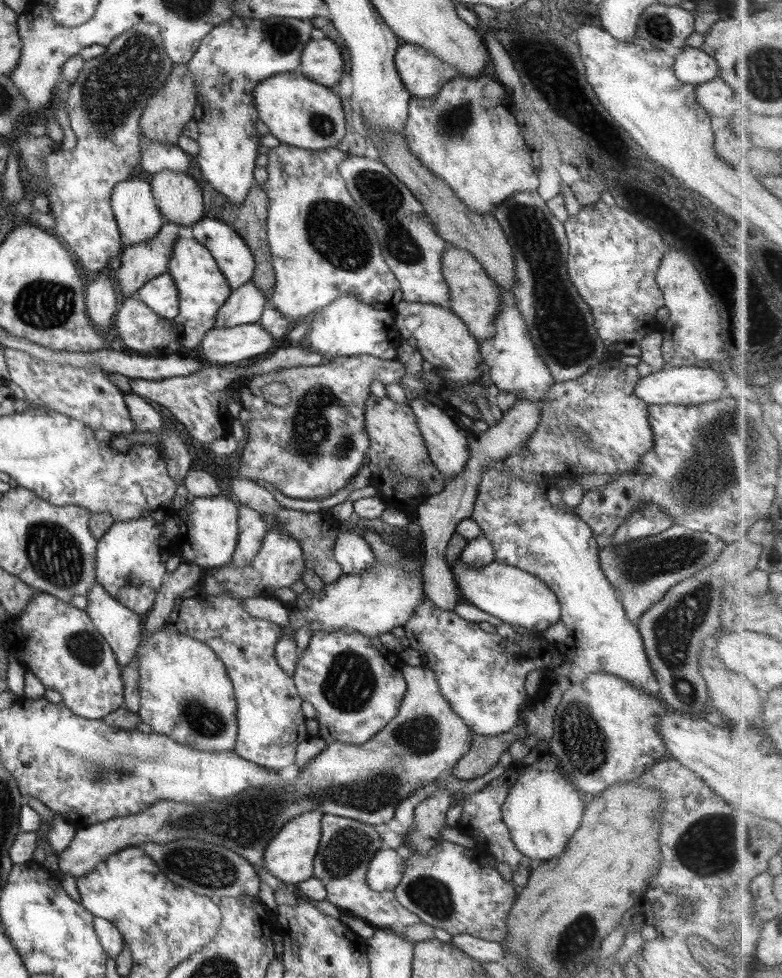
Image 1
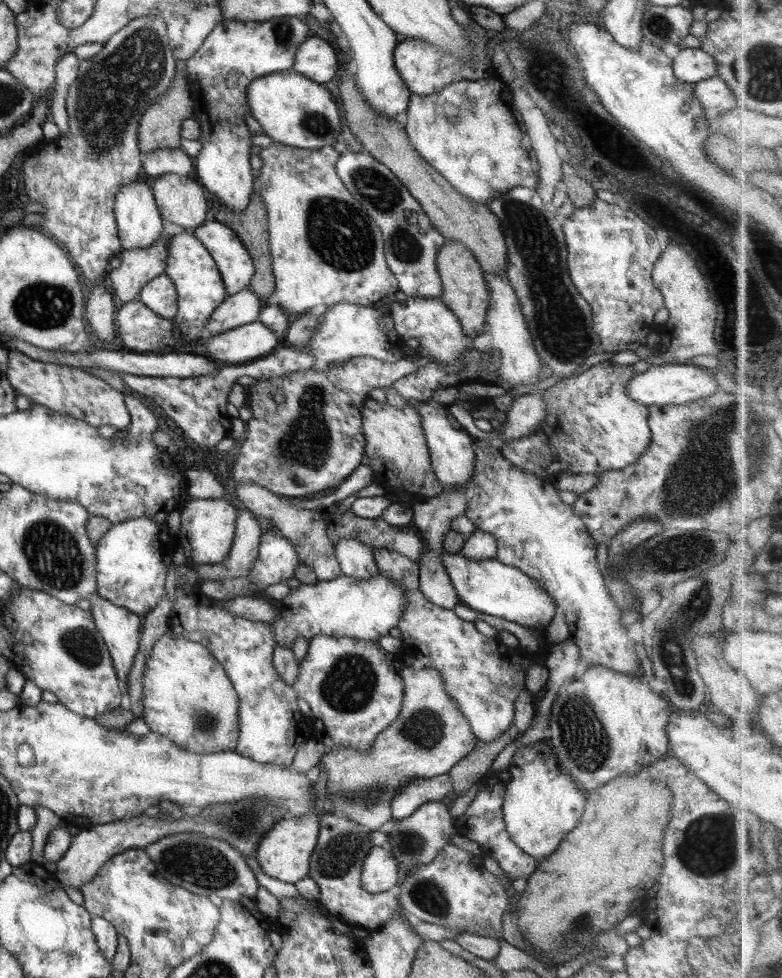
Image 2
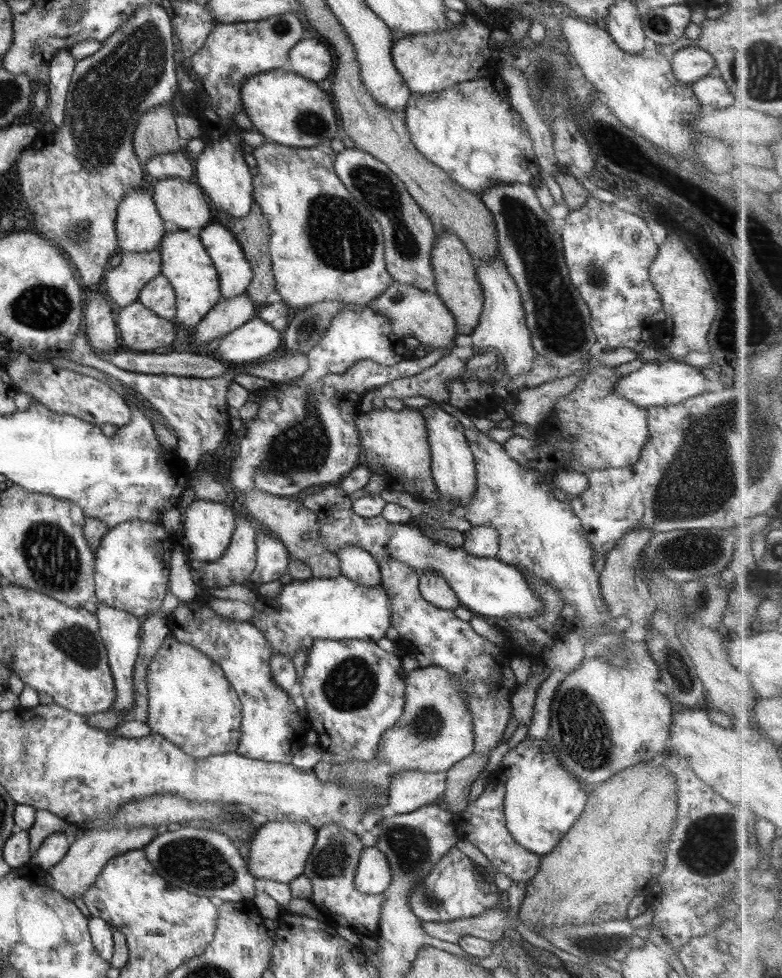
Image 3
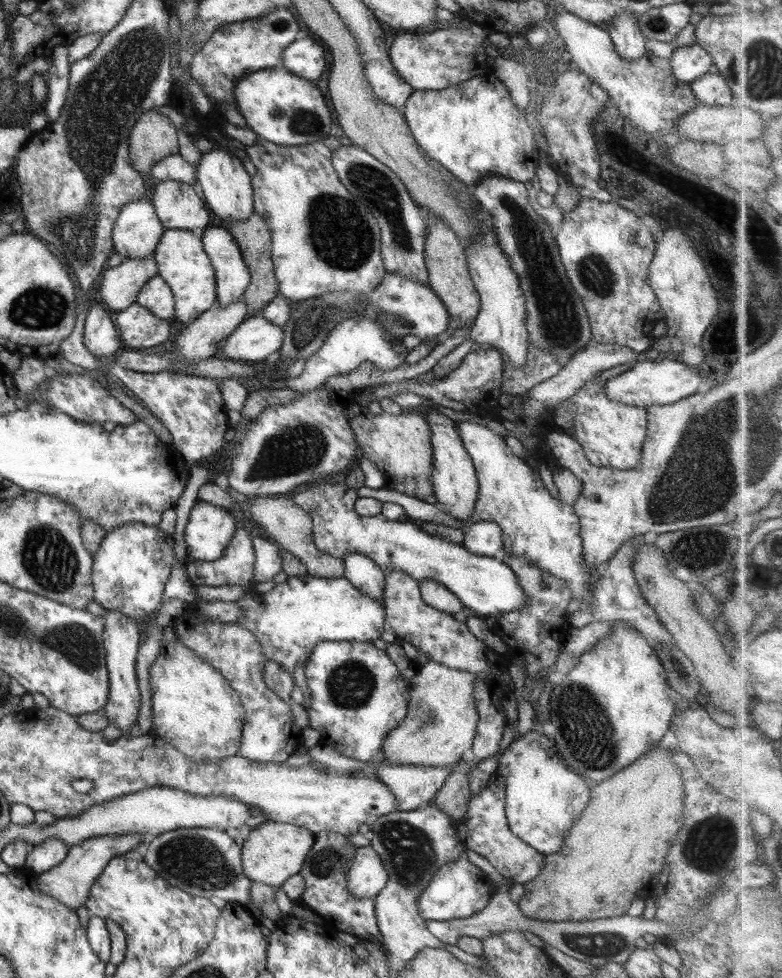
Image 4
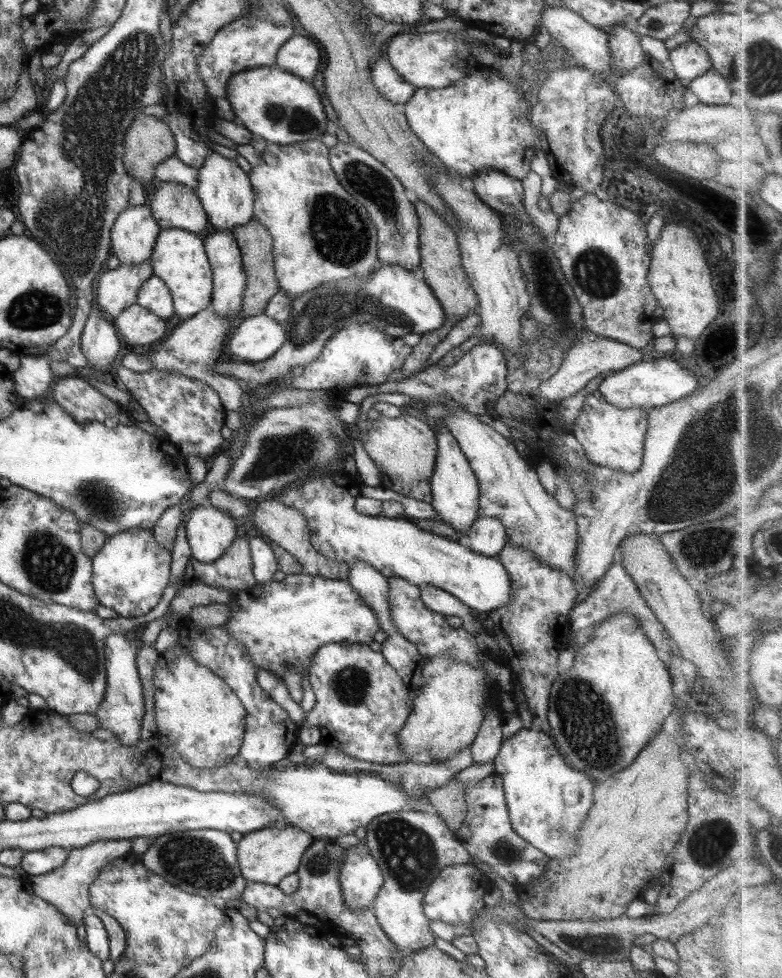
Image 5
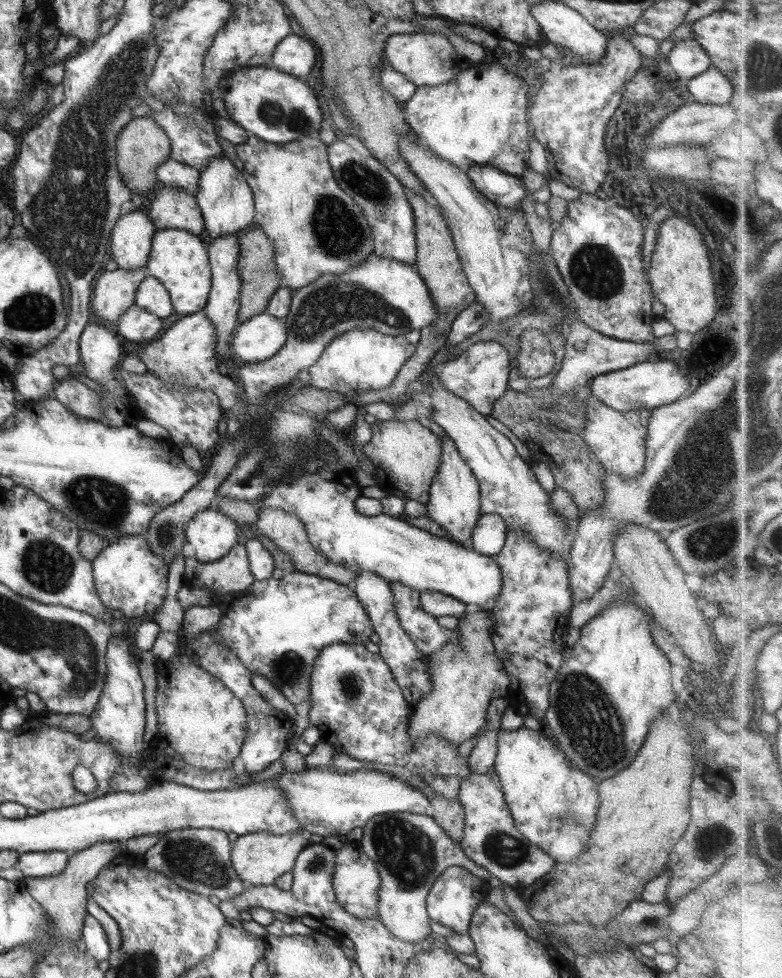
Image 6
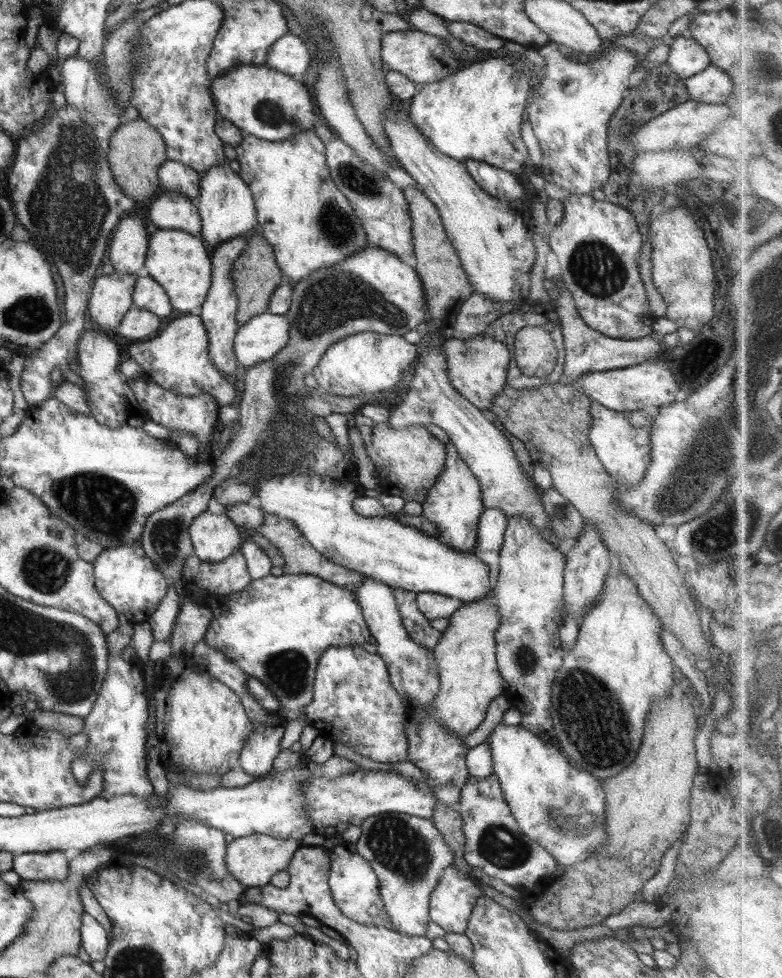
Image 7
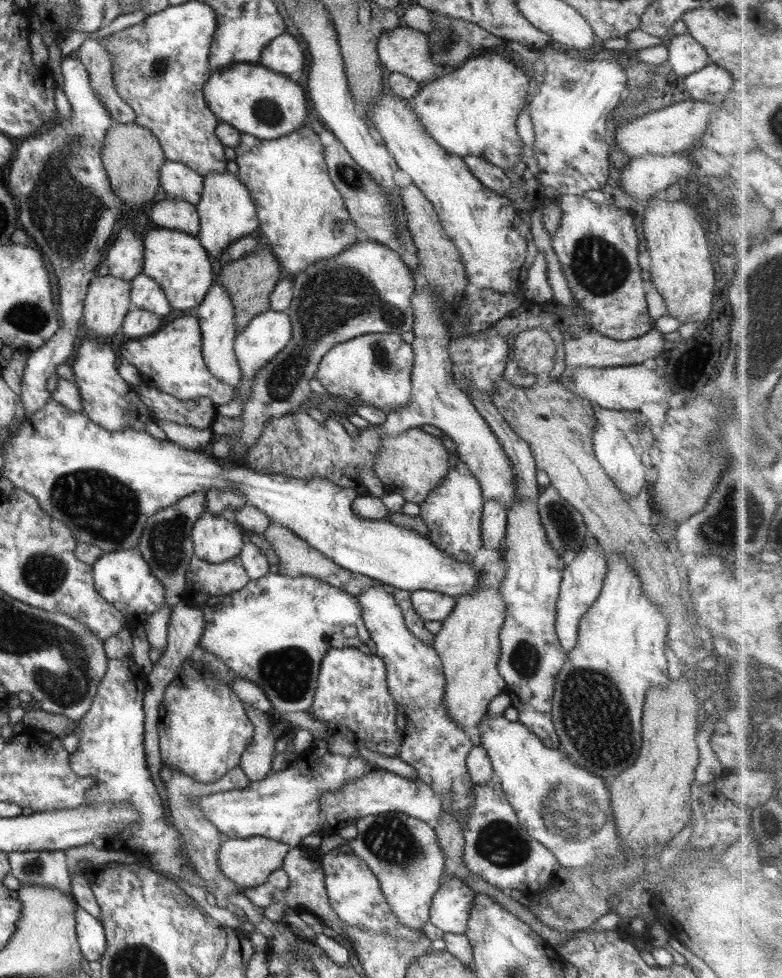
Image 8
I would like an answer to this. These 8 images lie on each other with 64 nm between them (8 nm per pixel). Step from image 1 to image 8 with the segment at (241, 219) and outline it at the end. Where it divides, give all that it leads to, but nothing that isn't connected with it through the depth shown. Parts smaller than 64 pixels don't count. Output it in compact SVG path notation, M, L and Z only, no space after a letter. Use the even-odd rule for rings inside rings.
M264 241L250 252L243 259L230 262L228 265L220 268L218 279L224 285L226 293L230 295L232 305L234 305L234 320L238 334L256 315L270 310L270 293L274 290L278 281L285 275L281 265L277 262L271 247Z

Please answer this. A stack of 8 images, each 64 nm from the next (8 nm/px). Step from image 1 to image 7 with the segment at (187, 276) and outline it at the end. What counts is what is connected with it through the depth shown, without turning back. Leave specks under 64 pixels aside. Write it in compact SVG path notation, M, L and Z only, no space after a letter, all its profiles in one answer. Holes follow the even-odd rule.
M159 229L150 232L144 273L154 278L166 291L172 308L199 314L208 294L212 278L210 249L204 240L182 230Z

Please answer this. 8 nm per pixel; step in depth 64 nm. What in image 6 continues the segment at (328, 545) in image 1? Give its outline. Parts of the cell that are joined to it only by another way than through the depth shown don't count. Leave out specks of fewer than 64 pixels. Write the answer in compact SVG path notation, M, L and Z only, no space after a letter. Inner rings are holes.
M264 504L259 506L260 511L258 511L258 519L256 519L255 522L257 529L260 530L266 538L270 539L280 550L290 555L290 560L292 561L292 565L294 565L294 571L327 578L328 580L346 586L352 586L352 584L354 584L356 571L349 569L347 566L330 562L322 553L316 552L309 541L304 524L302 524L302 521L298 520L298 517L282 509L264 507Z

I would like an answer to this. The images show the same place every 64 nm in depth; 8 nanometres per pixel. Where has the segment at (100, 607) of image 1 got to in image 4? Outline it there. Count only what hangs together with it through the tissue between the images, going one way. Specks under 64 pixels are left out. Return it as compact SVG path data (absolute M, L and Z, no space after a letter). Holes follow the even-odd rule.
M106 609L106 613L101 618L104 620L103 644L106 653L109 686L111 687L108 703L101 713L110 720L108 725L127 730L136 724L138 708L141 704L135 672L135 660L140 646L140 628L138 628L137 619L115 610Z

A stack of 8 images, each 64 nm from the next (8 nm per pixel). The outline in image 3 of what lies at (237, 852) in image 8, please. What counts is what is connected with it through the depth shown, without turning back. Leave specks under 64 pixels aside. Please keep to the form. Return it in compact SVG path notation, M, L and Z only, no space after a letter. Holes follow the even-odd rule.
M265 821L249 842L249 852L245 857L248 871L257 879L292 882L303 875L306 860L316 842L316 831L314 826L305 822Z

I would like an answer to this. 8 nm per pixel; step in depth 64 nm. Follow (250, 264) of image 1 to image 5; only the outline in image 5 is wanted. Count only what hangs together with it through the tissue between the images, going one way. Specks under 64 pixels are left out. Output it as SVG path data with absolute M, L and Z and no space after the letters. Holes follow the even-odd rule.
M209 230L203 235L204 248L212 268L213 290L212 298L210 298L210 308L214 309L214 313L228 317L239 316L242 306L242 296L246 288L246 273L244 273L241 253L237 241L230 231L226 230Z

